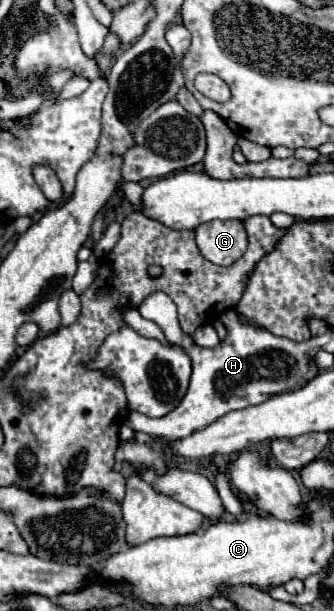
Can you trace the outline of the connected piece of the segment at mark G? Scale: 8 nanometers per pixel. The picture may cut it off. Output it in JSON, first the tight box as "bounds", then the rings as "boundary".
{"bounds":[195,221,247,265],"boundary":[[[209,221],[195,229],[199,251],[215,265],[235,263],[247,249],[241,221]]]}

